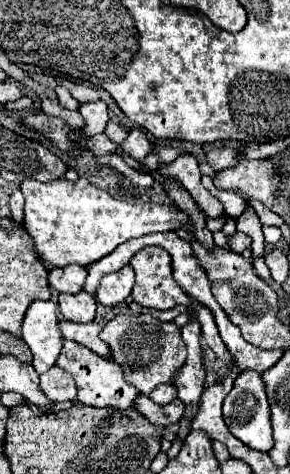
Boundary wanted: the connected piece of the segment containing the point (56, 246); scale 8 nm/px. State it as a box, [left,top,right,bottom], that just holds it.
[20,177,192,267]

